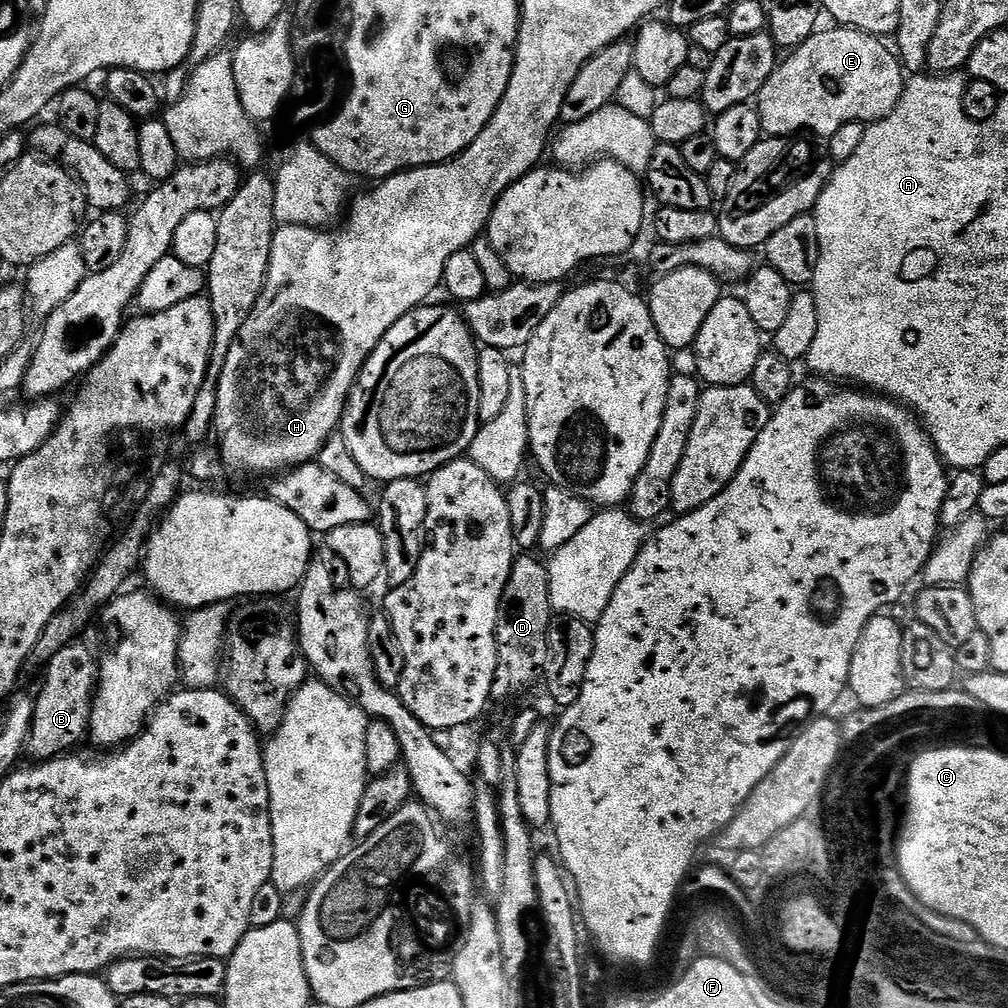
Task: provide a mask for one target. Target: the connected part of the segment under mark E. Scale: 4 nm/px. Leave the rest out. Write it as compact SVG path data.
M831 26L818 30L813 36L791 54L777 63L770 74L766 86L762 86L754 101L765 133L772 136L792 136L813 132L816 136L827 138L834 130L842 130L846 122L875 122L889 116L896 108L900 95L904 92L906 72L897 53L887 48L885 41L878 36L859 32L857 28Z

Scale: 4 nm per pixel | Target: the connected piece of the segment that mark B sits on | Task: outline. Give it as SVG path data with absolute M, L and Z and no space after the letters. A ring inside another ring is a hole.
M81 642L67 644L43 669L44 685L40 688L40 693L35 693L36 709L32 719L32 729L26 749L27 755L33 761L43 762L46 760L55 760L56 757L62 756L73 751L72 748L80 739L88 736L88 719L92 713L92 697L96 694L97 681L100 678L100 665L98 663L97 653L92 653L86 645Z

